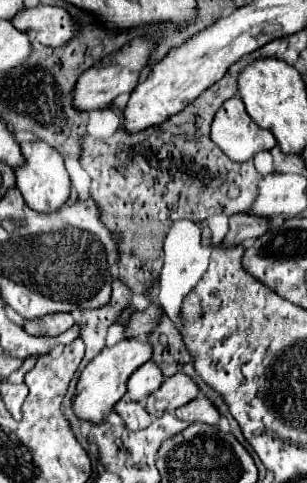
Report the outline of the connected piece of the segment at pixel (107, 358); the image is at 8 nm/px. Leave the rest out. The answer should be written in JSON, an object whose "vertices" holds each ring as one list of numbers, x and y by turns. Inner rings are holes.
{"vertices":[[122,339,112,347,104,347,102,353,98,353,98,357,94,357,94,361,90,361,80,375,74,397,76,415,86,423,102,423,106,413,110,413,116,405,116,401,126,395,128,377,146,361,150,361,150,345,146,345,146,341]]}

